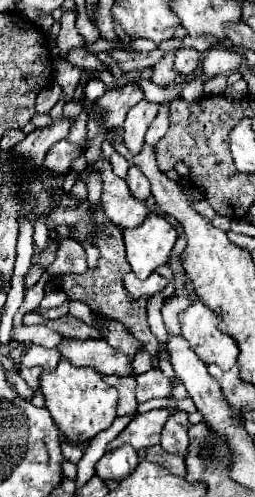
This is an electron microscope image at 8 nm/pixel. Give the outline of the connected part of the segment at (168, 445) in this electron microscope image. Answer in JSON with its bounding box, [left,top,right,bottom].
[161,409,189,457]

